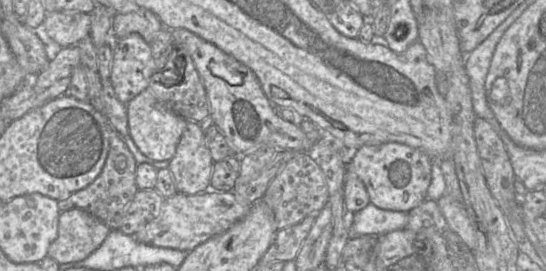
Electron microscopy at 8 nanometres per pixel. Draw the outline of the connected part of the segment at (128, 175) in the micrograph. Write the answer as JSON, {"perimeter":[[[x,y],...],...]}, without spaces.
{"perimeter":[[[110,126],[109,151],[105,164],[97,178],[85,188],[71,194],[68,198],[58,201],[60,211],[72,208],[83,209],[104,222],[111,230],[118,230],[125,208],[138,191],[136,184],[137,165],[123,137]]]}

